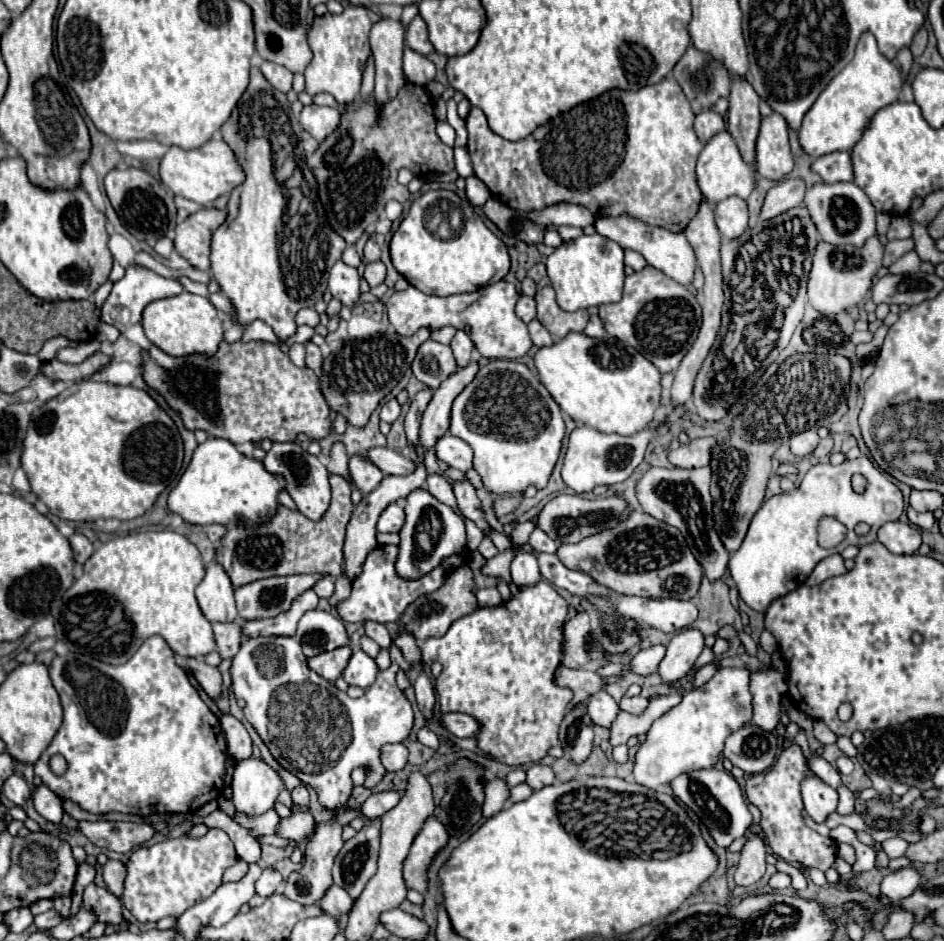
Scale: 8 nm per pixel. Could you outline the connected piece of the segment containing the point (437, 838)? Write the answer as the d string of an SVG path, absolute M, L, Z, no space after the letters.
M429 817L425 821L423 829L419 831L419 835L415 837L413 847L411 847L405 867L403 867L403 877L405 877L407 889L427 893L427 887L429 887L427 869L433 863L435 855L447 845L447 841L449 841L449 835L443 829L443 825L439 825L439 821L435 821L435 817Z

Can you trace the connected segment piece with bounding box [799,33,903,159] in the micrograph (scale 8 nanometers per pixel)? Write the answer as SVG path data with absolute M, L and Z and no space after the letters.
M863 33L857 43L853 61L831 79L831 83L803 117L803 125L799 129L799 143L803 151L817 159L833 151L853 149L855 141L859 141L863 131L869 127L873 115L879 109L897 101L901 85L903 77L899 69L879 53L875 37L871 33Z

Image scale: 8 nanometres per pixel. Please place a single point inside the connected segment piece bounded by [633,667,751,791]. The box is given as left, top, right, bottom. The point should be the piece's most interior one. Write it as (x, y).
(689, 737)

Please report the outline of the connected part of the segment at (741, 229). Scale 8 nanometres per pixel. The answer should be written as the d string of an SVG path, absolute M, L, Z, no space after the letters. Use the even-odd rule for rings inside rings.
M729 197L715 207L715 225L725 239L737 239L747 231L747 203Z

